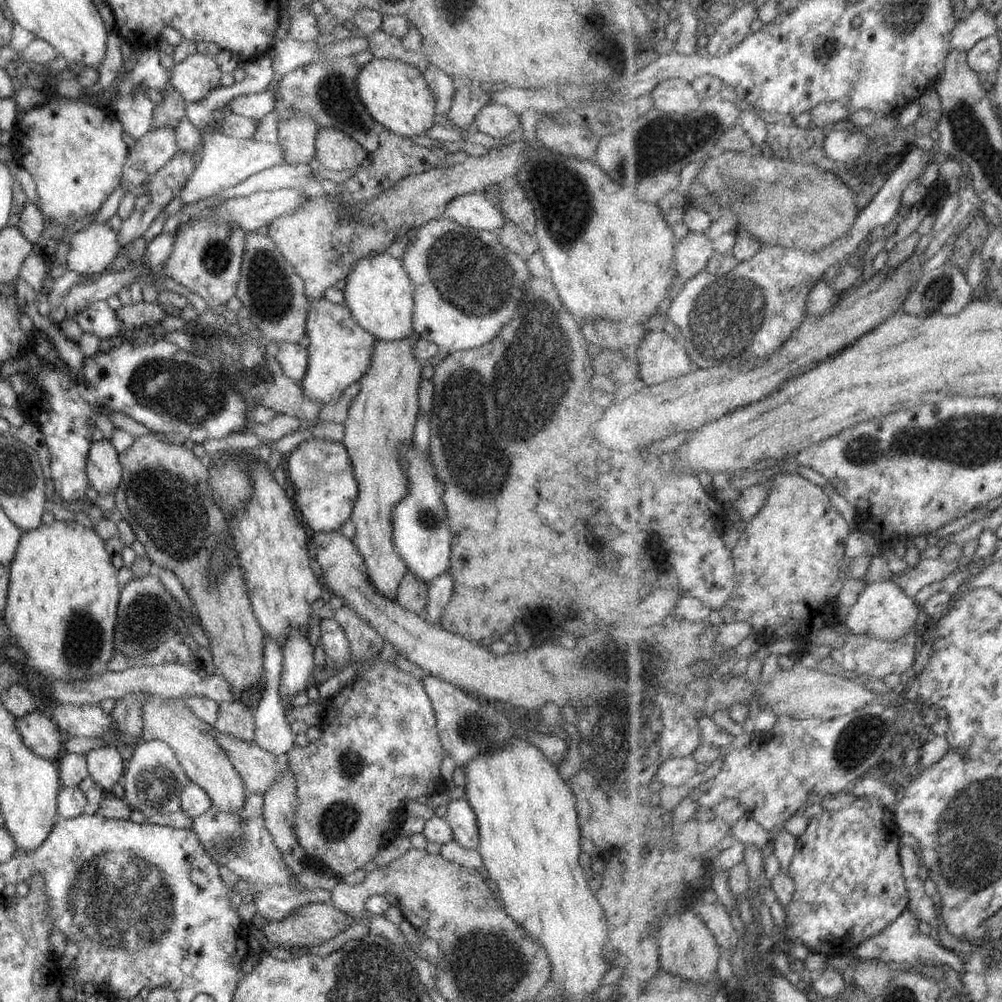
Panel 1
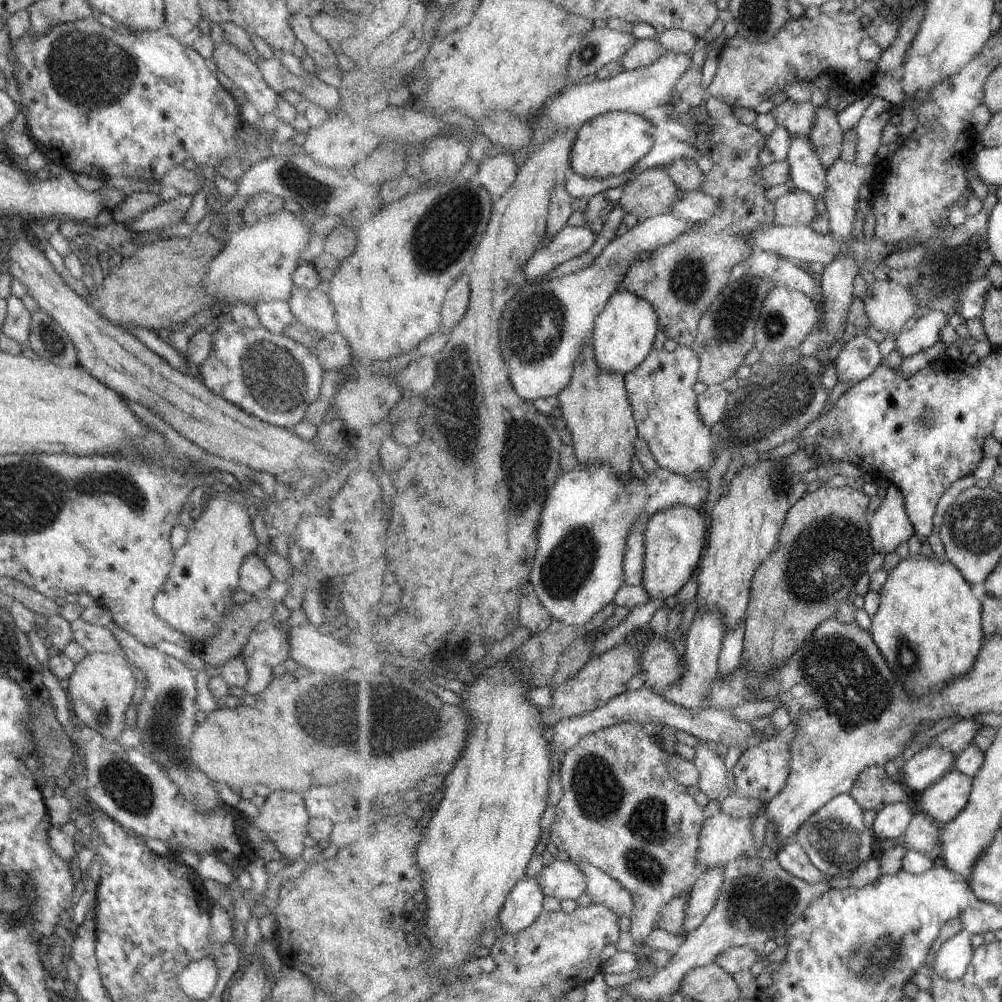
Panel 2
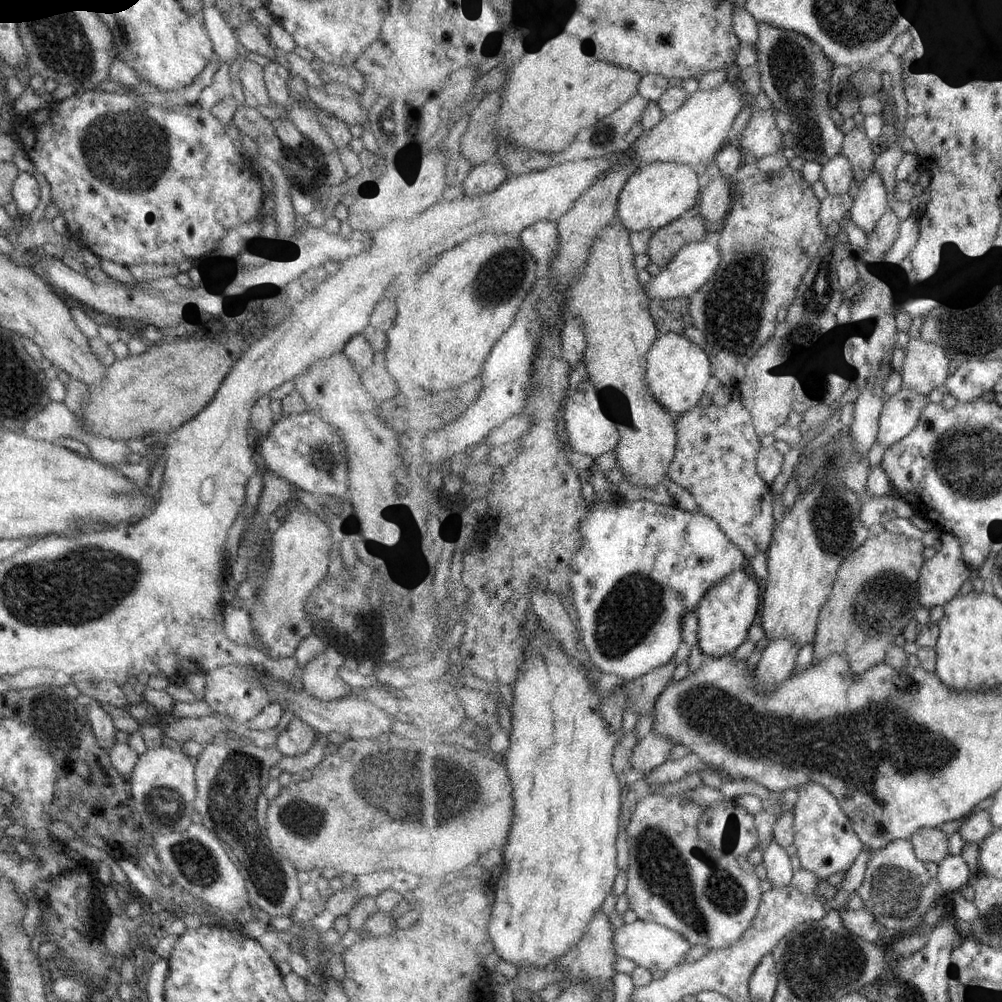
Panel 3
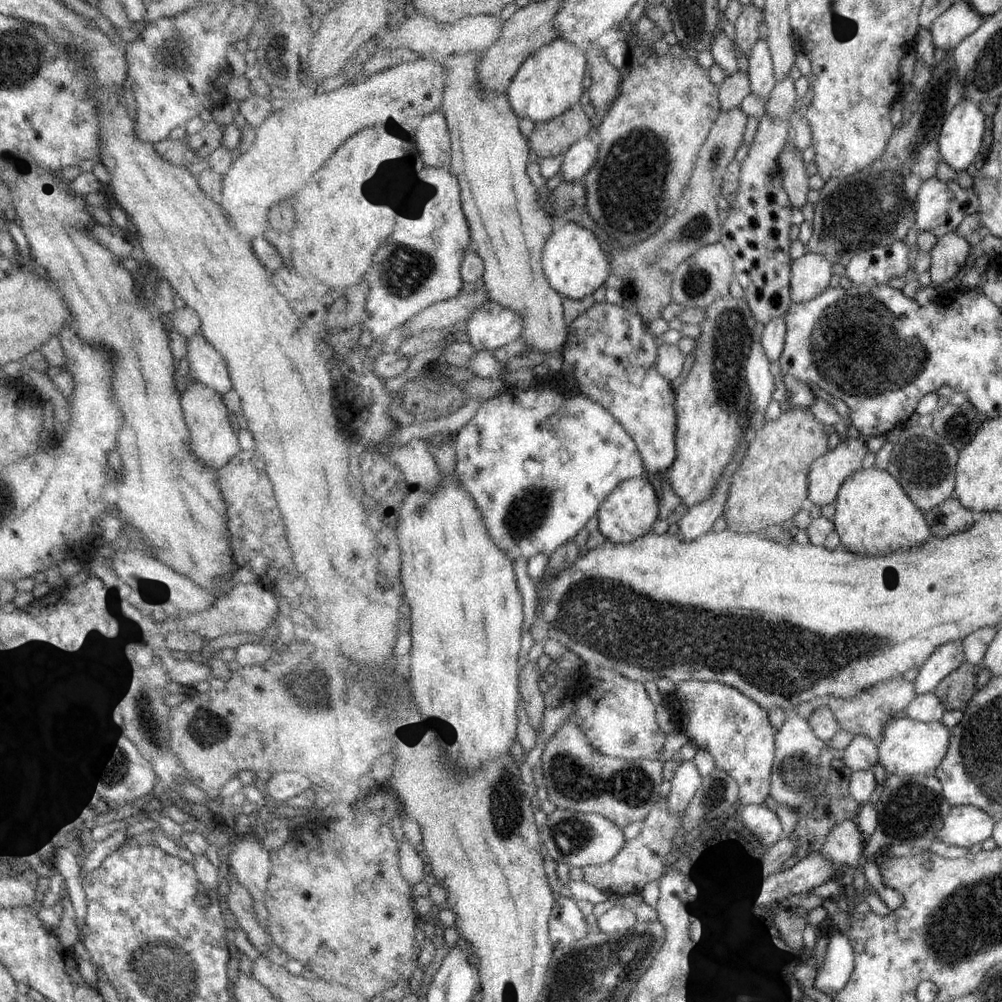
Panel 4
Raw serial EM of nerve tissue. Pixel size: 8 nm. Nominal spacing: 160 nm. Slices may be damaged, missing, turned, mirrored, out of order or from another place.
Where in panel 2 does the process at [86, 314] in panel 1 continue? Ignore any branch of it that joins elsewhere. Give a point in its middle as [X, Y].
[925, 334]

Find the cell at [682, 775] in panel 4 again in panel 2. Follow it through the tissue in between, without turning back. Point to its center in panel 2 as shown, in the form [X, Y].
[712, 774]

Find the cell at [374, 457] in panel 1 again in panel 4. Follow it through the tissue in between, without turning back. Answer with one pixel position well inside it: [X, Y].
[490, 155]

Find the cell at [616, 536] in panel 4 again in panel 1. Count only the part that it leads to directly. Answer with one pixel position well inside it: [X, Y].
[324, 485]

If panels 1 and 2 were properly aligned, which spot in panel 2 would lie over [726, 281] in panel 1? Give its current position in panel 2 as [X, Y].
[268, 339]

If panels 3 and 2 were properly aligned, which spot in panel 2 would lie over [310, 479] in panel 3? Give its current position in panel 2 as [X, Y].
[259, 404]

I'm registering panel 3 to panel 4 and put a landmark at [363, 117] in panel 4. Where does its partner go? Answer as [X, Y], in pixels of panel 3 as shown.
[470, 217]

